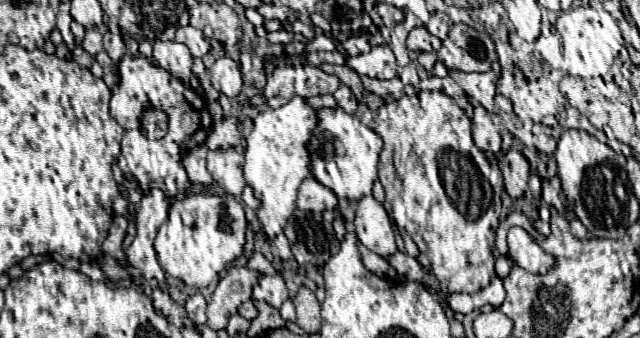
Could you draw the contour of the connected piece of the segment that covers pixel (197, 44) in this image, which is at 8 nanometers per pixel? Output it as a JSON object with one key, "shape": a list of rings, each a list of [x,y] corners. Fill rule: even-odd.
{"shape":[[[180,26],[176,30],[176,40],[184,42],[194,58],[202,58],[210,50],[210,42],[204,38],[204,34],[192,26]]]}

